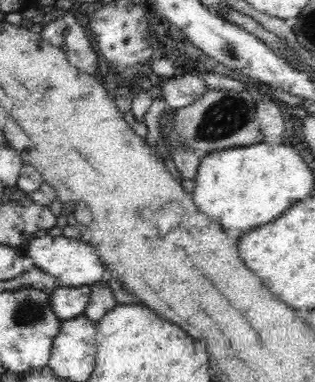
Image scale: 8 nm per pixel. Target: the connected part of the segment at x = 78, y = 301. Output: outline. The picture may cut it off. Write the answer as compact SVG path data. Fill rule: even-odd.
M89 286L54 288L51 292L51 308L61 320L70 320L84 314L91 297Z

